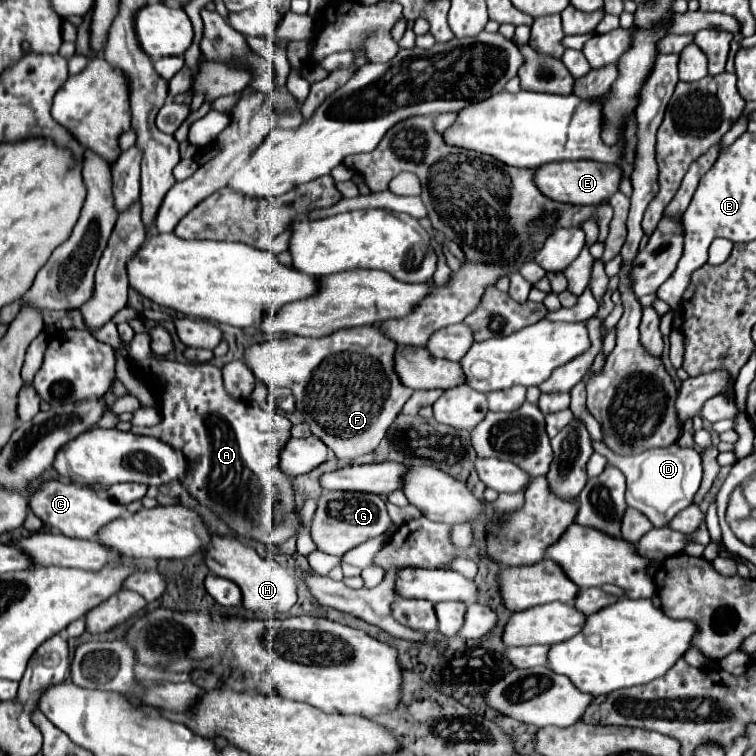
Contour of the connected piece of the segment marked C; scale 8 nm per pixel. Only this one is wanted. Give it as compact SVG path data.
M45 481L43 487L31 495L29 507L43 523L55 527L67 537L77 537L77 539L95 539L107 523L129 515L125 505L119 505L117 501L111 501L107 497L99 497L91 487L83 487L77 483L61 483L61 481Z

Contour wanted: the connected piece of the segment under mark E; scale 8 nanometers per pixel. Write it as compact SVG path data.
M559 161L559 163L547 163L537 169L535 183L553 201L561 203L573 203L573 205L601 205L603 201L609 201L621 185L623 169L619 165L607 165L597 161Z

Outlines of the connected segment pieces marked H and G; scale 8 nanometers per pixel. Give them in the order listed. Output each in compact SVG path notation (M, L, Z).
M215 535L205 553L207 567L225 579L231 579L239 585L243 593L243 607L251 613L275 613L285 615L297 603L297 581L289 571L285 571L277 561L259 557L251 547L239 543L231 537Z
M325 491L317 501L317 511L311 521L311 537L317 549L329 555L343 555L355 545L383 535L393 525L385 501L373 493L355 493L355 491Z

